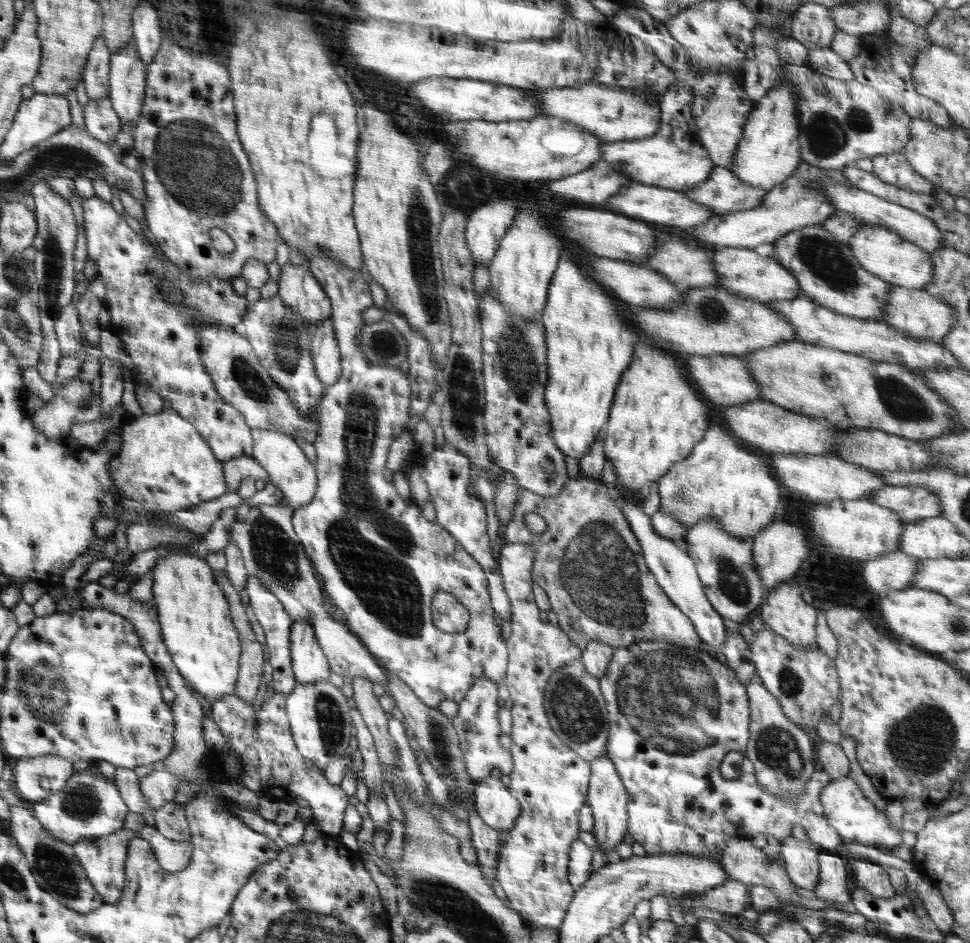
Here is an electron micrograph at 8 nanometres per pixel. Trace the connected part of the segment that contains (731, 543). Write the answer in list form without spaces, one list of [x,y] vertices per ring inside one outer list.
[[[705,518],[688,530],[683,548],[694,561],[700,582],[707,599],[722,618],[741,624],[758,613],[762,603],[764,585],[752,562],[752,537],[736,537],[722,529],[717,520]]]

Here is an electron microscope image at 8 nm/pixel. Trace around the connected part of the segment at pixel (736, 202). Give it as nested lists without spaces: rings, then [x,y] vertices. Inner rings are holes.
[[[715,165],[708,180],[684,193],[692,201],[722,214],[756,208],[764,200],[767,190],[748,185],[732,171]]]

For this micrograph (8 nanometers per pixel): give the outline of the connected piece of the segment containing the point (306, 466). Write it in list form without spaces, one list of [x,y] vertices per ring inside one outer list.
[[[251,428],[252,457],[268,473],[268,481],[276,485],[286,499],[284,505],[294,510],[312,502],[317,489],[315,465],[310,463],[293,437],[280,431]]]

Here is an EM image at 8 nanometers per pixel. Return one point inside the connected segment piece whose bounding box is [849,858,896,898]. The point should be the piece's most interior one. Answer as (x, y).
(870, 876)

